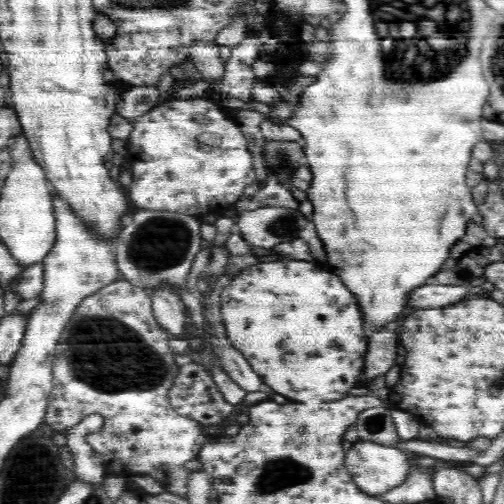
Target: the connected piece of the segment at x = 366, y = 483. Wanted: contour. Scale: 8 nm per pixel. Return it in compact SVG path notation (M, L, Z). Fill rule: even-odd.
M358 440L346 452L345 467L362 492L370 496L386 495L406 482L412 469L412 459L398 447Z

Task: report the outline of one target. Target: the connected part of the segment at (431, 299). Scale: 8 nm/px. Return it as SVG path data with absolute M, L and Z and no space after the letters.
M424 284L416 288L412 294L412 306L414 308L434 308L434 306L448 306L454 302L460 302L468 294L466 286L432 286Z

